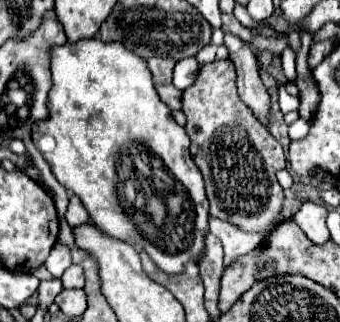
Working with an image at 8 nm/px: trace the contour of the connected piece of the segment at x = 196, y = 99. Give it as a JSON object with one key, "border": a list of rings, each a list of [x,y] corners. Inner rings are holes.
{"border":[[[213,61],[201,67],[195,85],[183,91],[183,113],[187,115],[185,131],[191,139],[191,157],[205,179],[207,199],[211,203],[209,215],[249,231],[267,229],[267,223],[271,223],[271,219],[279,213],[279,207],[283,205],[283,189],[277,183],[275,173],[279,169],[285,169],[285,155],[279,141],[257,121],[249,107],[239,99],[235,87],[235,69],[231,61]]]}

